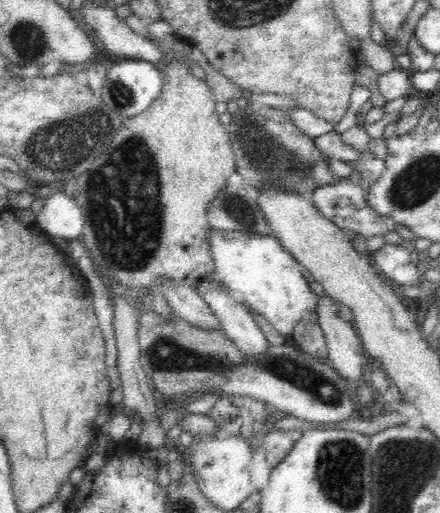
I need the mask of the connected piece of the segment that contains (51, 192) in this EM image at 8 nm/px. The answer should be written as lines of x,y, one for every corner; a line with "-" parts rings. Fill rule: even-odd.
58,187
46,189
44,208
34,218
52,238
80,239
83,231
84,215
80,207

